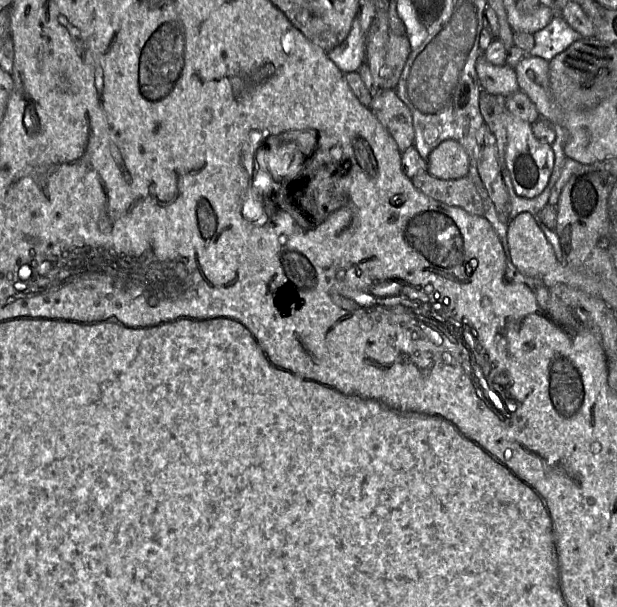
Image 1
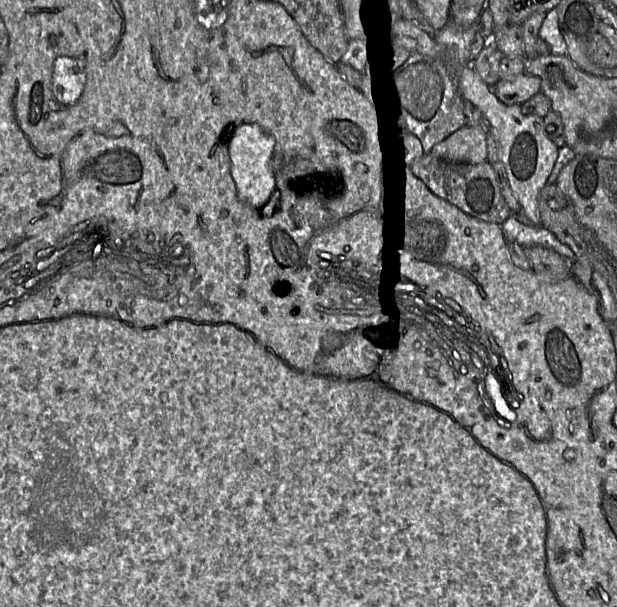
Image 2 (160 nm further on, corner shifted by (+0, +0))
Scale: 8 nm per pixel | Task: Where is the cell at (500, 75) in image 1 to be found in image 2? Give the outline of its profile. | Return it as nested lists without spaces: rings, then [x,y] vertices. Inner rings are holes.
[[[526,73],[514,79],[500,79],[493,90],[497,98],[506,105],[522,105],[534,95],[541,92],[541,79]]]

